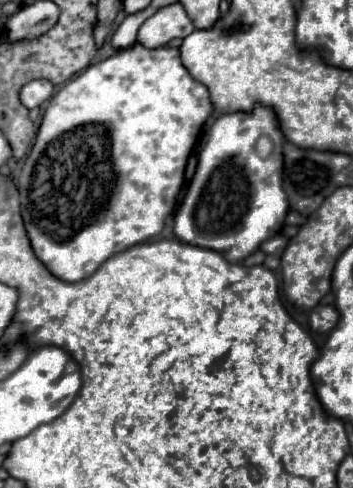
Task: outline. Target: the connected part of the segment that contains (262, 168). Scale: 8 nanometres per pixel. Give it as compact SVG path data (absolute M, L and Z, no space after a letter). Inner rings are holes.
M255 107L255 111L219 115L215 123L205 130L204 138L197 151L195 175L187 187L181 207L174 215L173 231L183 243L209 247L223 253L227 261L237 263L255 253L263 241L275 237L283 229L283 221L289 211L283 189L283 131L279 131L279 119L275 119L275 111L271 111L271 107ZM261 135L269 137L273 143L267 157L261 157L257 151L257 141Z

